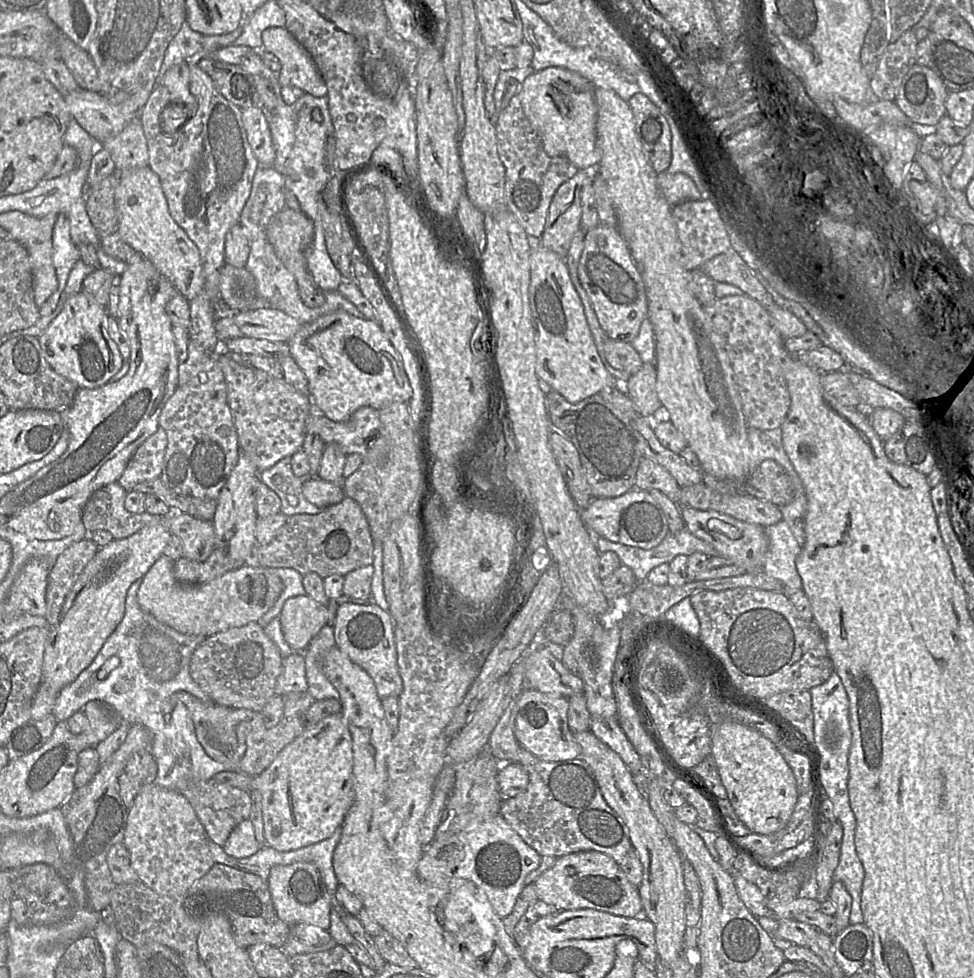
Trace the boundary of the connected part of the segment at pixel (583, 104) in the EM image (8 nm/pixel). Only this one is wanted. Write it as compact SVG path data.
M549 67L528 76L517 95L547 155L565 157L578 170L597 166L601 159L600 150L596 146L598 108L594 85L588 79L575 71Z

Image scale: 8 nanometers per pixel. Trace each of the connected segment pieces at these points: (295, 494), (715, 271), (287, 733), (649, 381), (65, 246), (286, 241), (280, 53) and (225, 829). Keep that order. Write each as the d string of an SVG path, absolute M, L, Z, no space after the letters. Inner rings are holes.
M285 457L269 469L258 472L258 478L280 497L281 507L279 512L283 513L284 515L290 517L296 514L317 514L321 512L324 508L320 508L312 504L306 500L302 494L302 483L304 481L319 478L316 476L296 477L293 474L290 459L291 457Z
M732 249L703 263L701 271L716 283L732 284L759 302L764 308L778 308L762 283L742 257Z
M291 692L284 695L284 713L280 722L273 728L266 728L261 713L250 720L250 730L245 738L245 751L239 762L238 771L255 777L267 769L278 754L306 729L304 715L315 699L307 692Z
M644 363L625 382L626 394L643 415L651 415L662 407L655 390L655 384L656 368L651 363Z
M65 213L57 215L53 226L52 246L57 289L64 289L73 266L80 260L80 251L70 237L70 219Z
M284 207L279 212L277 212L272 217L266 228L267 241L271 244L275 250L275 253L284 263L286 268L295 277L301 300L306 306L310 308L320 307L325 301L324 292L314 282L311 274L307 269L305 251L311 244L314 238L314 233L315 230L313 220L302 212L291 209L289 207Z
M270 27L262 33L263 49L277 57L281 64L278 82L281 86L296 86L316 97L327 96L327 85L308 51L285 27Z
M180 779L175 791L184 796L193 806L197 819L203 825L209 842L223 846L231 832L243 821L250 818L253 810L253 798L250 793L214 779L199 781Z

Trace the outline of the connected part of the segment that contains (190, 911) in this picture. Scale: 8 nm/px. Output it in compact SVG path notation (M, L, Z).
M216 863L207 874L179 897L159 895L143 883L114 883L107 913L112 916L121 938L130 942L135 948L158 942L177 952L183 960L198 960L197 939L204 920L212 914L222 914L229 920L235 940L242 947L265 943L280 948L291 936L291 925L283 922L276 914L267 880L258 875Z

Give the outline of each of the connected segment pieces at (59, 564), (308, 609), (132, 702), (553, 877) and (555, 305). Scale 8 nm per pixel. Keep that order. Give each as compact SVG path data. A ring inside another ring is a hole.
M84 539L70 545L54 561L48 577L44 616L51 626L57 624L67 595L99 549L92 539Z
M306 595L290 597L285 601L278 620L285 640L296 652L303 652L328 624L326 605Z
M141 579L130 586L125 614L92 663L58 693L52 710L57 721L66 722L88 702L99 701L114 711L121 722L130 726L142 725L157 737L167 729L166 724L173 723L169 714L176 706L171 703L173 694L186 692L204 702L212 702L190 675L190 658L204 641L203 637L182 634L143 611L137 601L140 583ZM121 678L131 681L131 688L122 694L114 690L114 685Z
M580 851L558 857L554 865L534 882L538 900L555 906L558 910L590 908L628 918L640 917L643 912L639 886L633 885L612 857L597 851Z
M539 238L530 239L532 240L532 250L529 256L530 283L528 294L535 327L535 372L539 380L546 384L551 391L558 392L570 403L577 403L606 387L615 386L617 380L608 372L597 352L584 313L584 306L572 281L566 258L540 245Z

